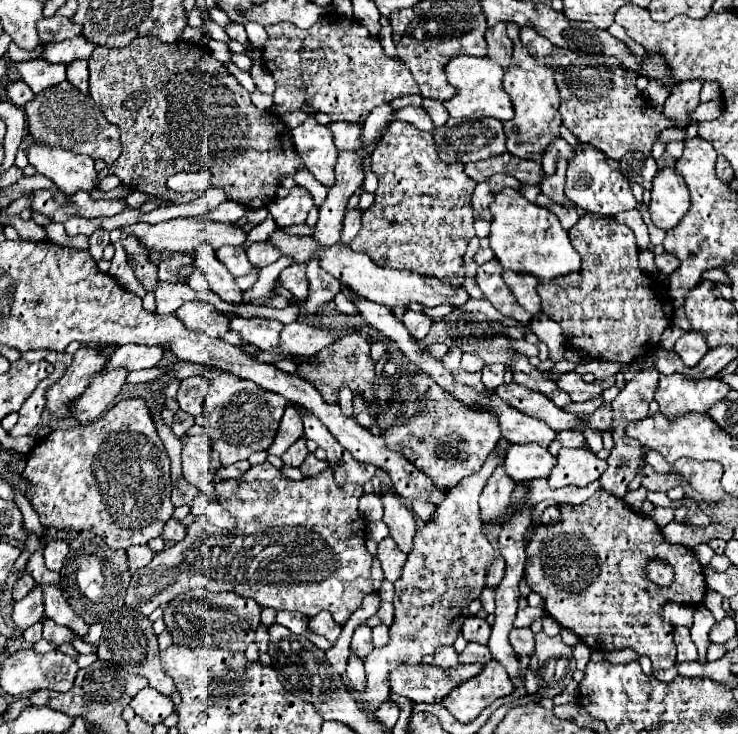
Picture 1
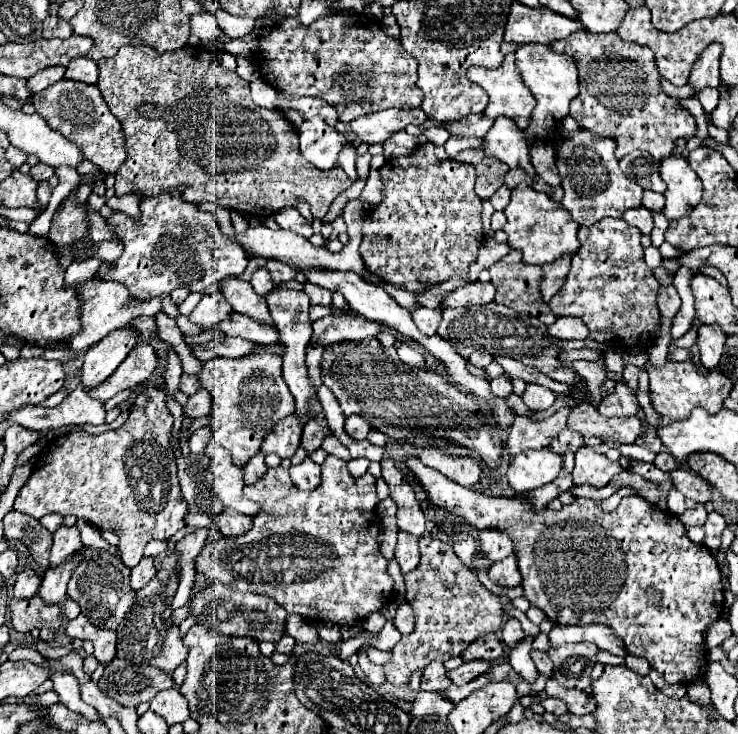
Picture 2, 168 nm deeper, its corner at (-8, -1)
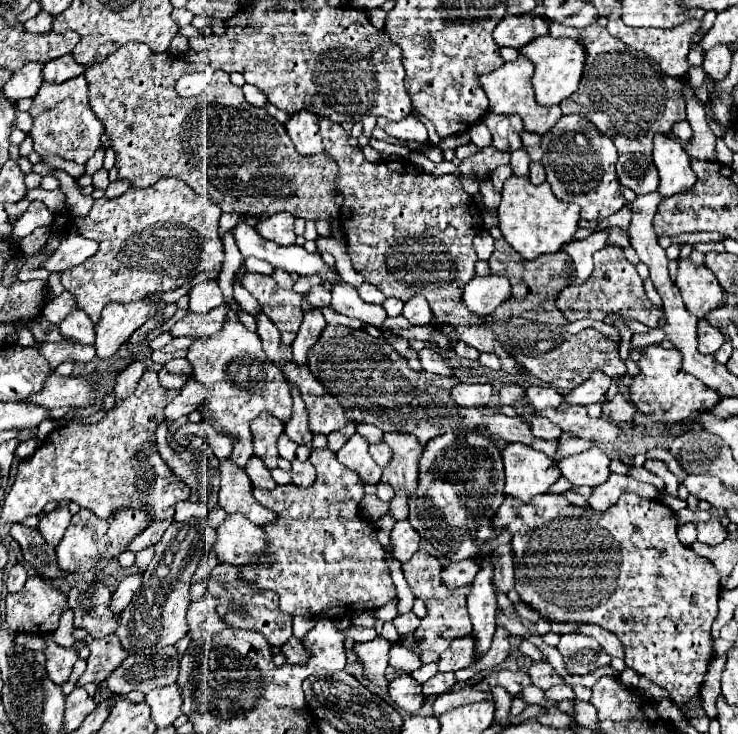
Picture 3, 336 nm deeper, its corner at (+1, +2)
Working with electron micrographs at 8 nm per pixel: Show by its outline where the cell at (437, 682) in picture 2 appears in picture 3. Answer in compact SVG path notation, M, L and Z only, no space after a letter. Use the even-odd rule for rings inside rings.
M399 675L389 683L391 699L405 711L415 713L423 703L423 687L411 675Z

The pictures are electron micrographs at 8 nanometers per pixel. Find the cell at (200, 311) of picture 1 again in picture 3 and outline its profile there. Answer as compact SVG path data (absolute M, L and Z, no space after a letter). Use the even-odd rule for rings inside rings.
M209 279L209 281L203 281L203 283L195 285L191 289L191 293L189 293L189 299L191 299L189 301L189 309L193 313L199 313L199 315L219 307L221 303L225 303L223 301L223 293L221 293L221 289L219 289L215 279Z

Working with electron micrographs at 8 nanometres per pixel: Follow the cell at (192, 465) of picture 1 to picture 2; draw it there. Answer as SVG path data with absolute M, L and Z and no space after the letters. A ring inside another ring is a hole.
M211 438L206 445L206 454L212 458L214 488L224 506L234 508L246 516L258 516L262 512L262 506L248 500L244 502L244 472L232 464L230 452Z

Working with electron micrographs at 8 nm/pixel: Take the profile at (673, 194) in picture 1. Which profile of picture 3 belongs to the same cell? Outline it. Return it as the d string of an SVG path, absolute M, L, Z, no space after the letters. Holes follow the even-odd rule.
M655 135L653 163L659 171L659 193L663 199L689 191L697 181L689 165L689 155L671 135Z

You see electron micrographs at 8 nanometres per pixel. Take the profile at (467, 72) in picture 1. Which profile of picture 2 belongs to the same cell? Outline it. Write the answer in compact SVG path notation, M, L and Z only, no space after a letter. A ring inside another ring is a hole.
M508 54L506 60L504 60L504 64L502 64L498 70L488 70L488 68L480 68L480 66L472 66L472 72L468 72L468 78L470 78L472 82L480 84L480 86L488 92L490 104L488 104L488 108L484 110L484 114L486 114L488 118L496 120L498 116L508 116L508 118L512 118L522 130L528 128L530 118L532 118L532 110L534 110L534 106L536 106L536 100L534 100L532 92L526 88L524 80L522 80L522 76L520 76L520 72L518 72L518 68L516 68L516 58L514 58L514 54Z

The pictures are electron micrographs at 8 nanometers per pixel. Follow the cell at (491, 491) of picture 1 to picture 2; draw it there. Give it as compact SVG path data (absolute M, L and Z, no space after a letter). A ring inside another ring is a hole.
M492 530L478 532L478 550L490 562L498 562L498 560L514 554L512 540L508 540L508 536L504 536L504 532L492 532Z

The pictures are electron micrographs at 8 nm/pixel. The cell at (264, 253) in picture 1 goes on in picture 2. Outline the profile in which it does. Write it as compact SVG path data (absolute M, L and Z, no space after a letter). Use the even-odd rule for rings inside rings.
M268 260L266 270L272 274L272 280L276 284L286 284L286 282L294 280L294 276L296 276L296 268L290 268L288 264L282 264L278 260Z

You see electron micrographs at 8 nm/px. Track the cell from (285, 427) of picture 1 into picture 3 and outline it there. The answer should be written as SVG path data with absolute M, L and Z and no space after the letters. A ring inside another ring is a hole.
M261 413L253 423L251 423L251 435L253 435L253 447L255 455L263 459L267 469L277 467L279 453L277 453L277 439L283 433L283 423L269 415Z

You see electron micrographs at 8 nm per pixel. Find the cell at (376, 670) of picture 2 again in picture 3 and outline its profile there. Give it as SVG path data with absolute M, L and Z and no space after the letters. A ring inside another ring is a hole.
M377 636L374 640L367 641L367 643L355 643L353 645L353 651L361 661L363 675L371 683L375 683L381 691L387 691L387 687L389 687L389 681L385 677L385 669L389 665L387 661L389 661L388 653L391 644L384 637Z

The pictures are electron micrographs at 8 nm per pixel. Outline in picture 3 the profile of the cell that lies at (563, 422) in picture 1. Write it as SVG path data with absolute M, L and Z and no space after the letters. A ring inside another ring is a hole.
M531 385L531 387L527 387L527 399L531 401L531 405L537 411L541 411L541 409L547 409L547 407L557 407L561 403L561 393L557 393L555 389Z

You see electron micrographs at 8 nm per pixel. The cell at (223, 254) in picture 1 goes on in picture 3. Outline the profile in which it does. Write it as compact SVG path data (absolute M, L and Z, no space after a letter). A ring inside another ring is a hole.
M163 177L153 187L129 189L117 199L99 199L93 203L91 211L83 219L67 219L69 231L77 231L87 239L99 241L99 251L85 263L63 271L63 287L75 295L79 307L89 315L91 323L97 327L101 321L101 311L107 303L131 303L143 297L151 297L161 291L175 291L177 287L189 285L193 277L203 271L221 267L225 259L223 243L219 239L219 217L221 209L207 197L199 197L185 181Z

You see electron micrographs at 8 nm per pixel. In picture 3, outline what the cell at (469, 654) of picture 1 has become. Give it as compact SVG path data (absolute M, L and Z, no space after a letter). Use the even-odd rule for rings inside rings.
M437 673L427 683L423 683L423 693L425 693L425 697L447 693L455 687L455 683L457 683L455 673Z

